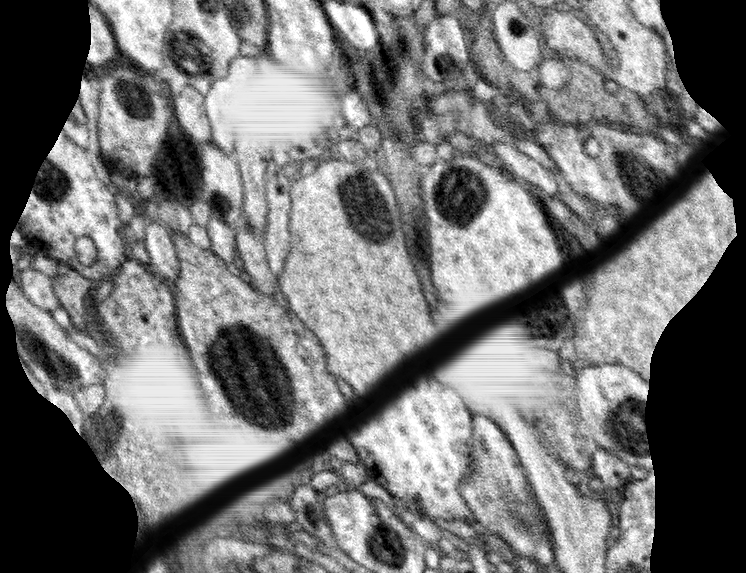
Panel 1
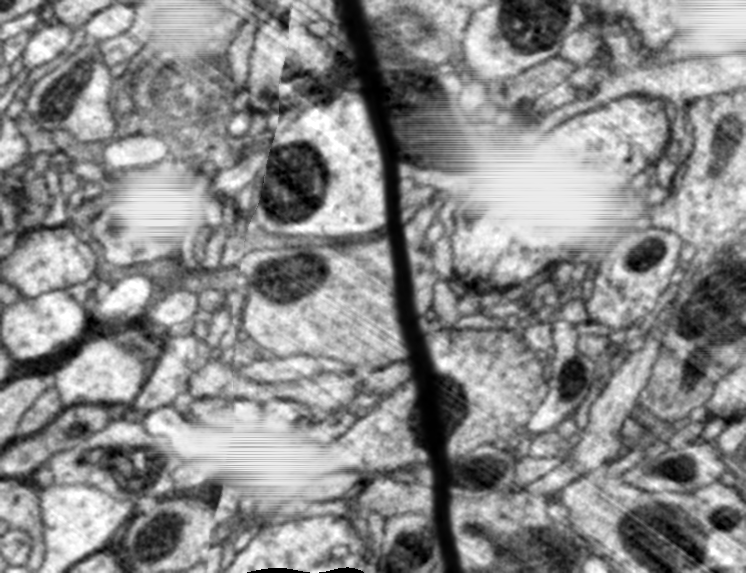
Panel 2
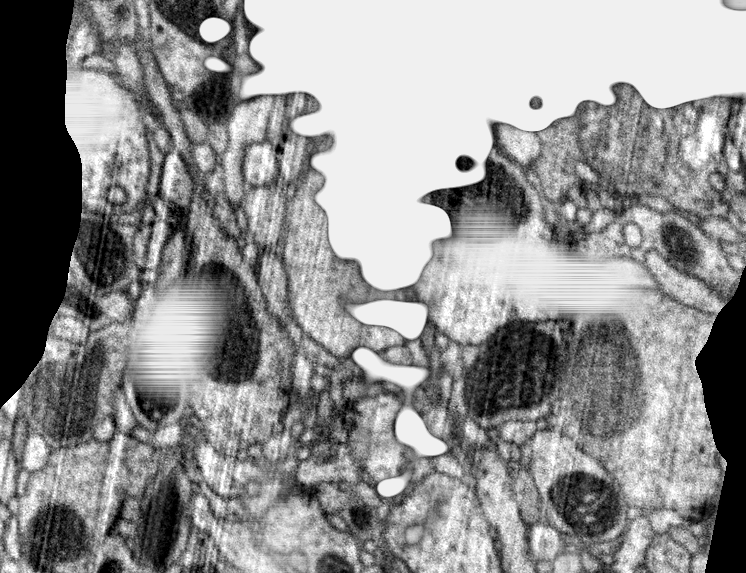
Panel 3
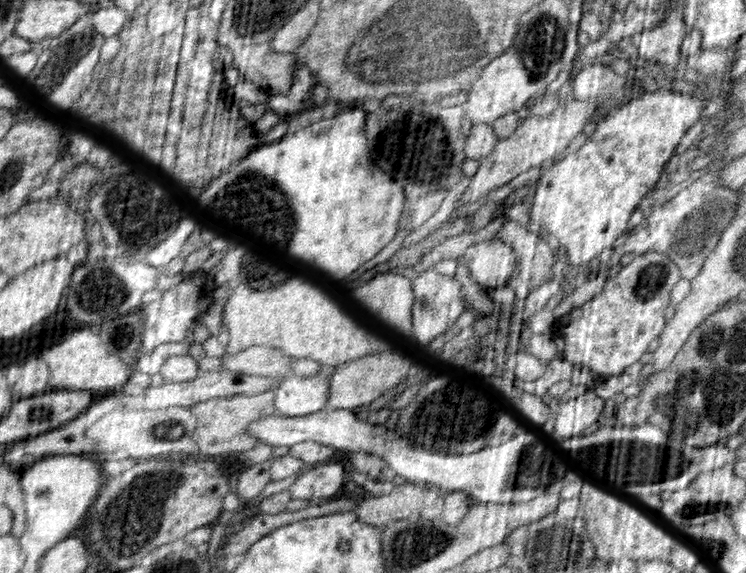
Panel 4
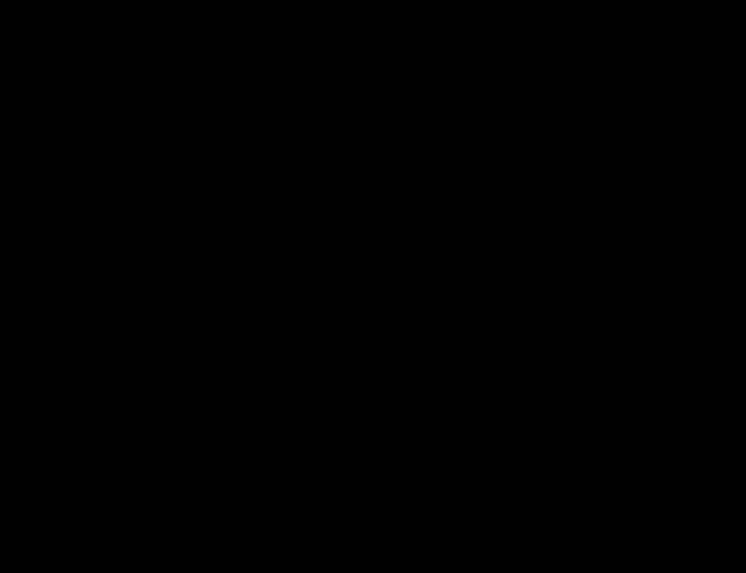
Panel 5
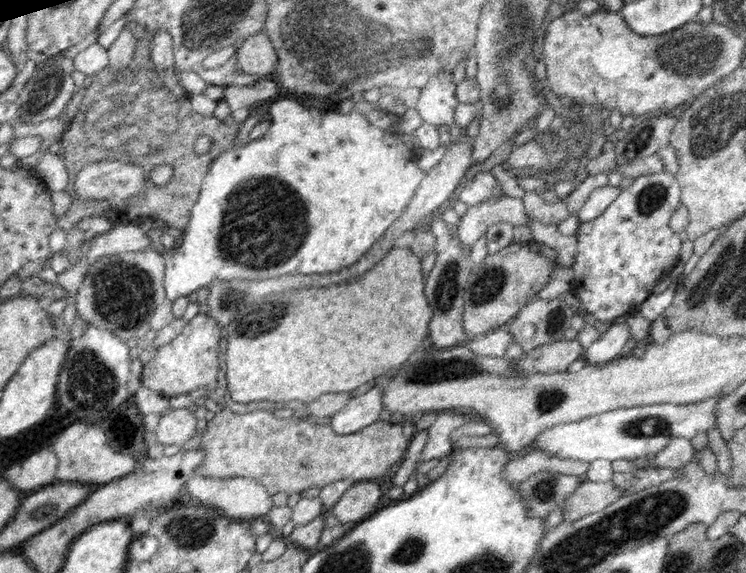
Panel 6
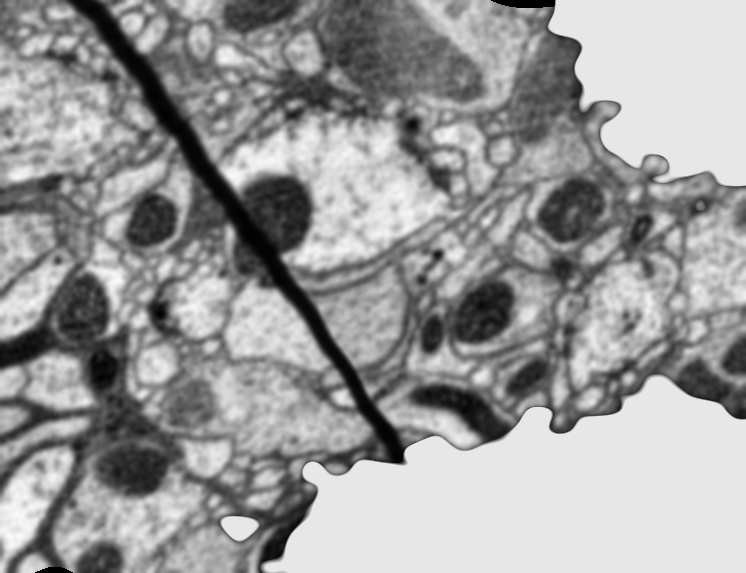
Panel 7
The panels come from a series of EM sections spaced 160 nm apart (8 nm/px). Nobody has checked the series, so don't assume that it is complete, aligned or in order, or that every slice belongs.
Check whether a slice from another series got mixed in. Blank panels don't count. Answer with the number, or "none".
none

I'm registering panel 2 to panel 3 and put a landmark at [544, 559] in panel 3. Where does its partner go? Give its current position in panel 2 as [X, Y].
[601, 51]

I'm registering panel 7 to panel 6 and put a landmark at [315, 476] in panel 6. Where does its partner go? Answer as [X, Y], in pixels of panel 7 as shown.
[291, 445]

